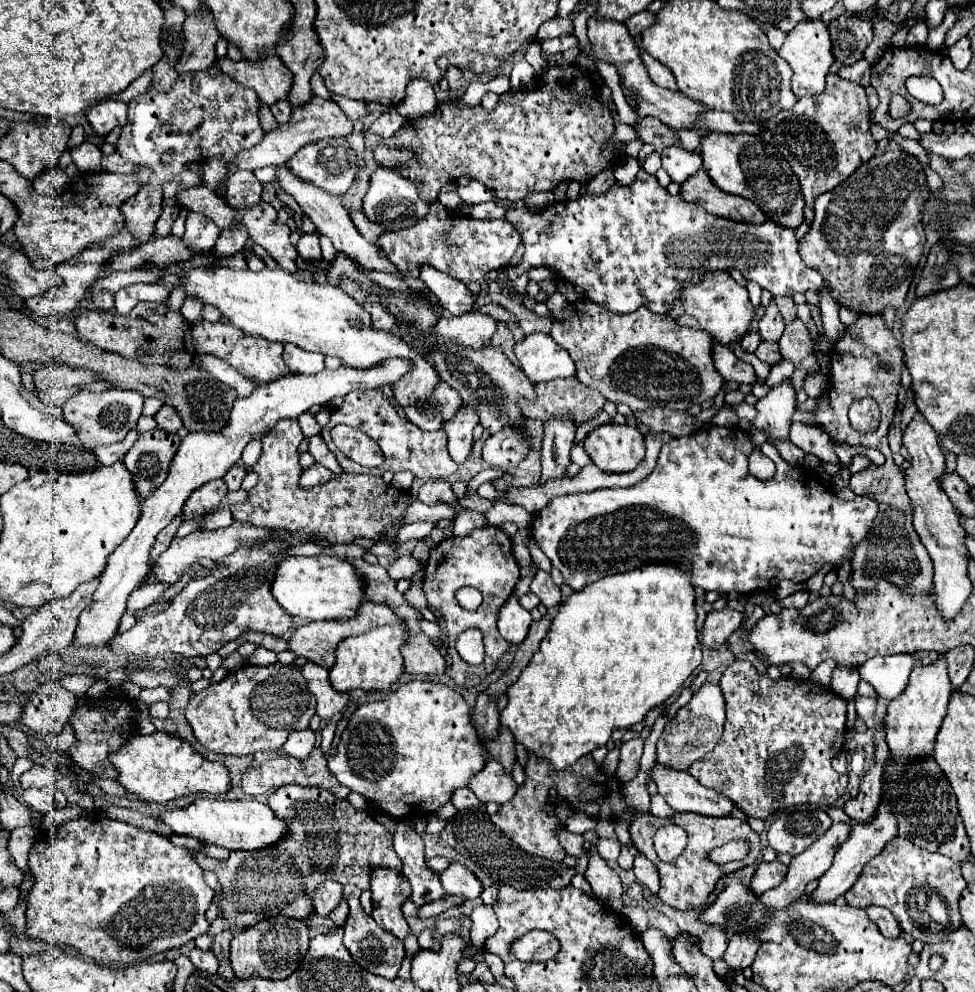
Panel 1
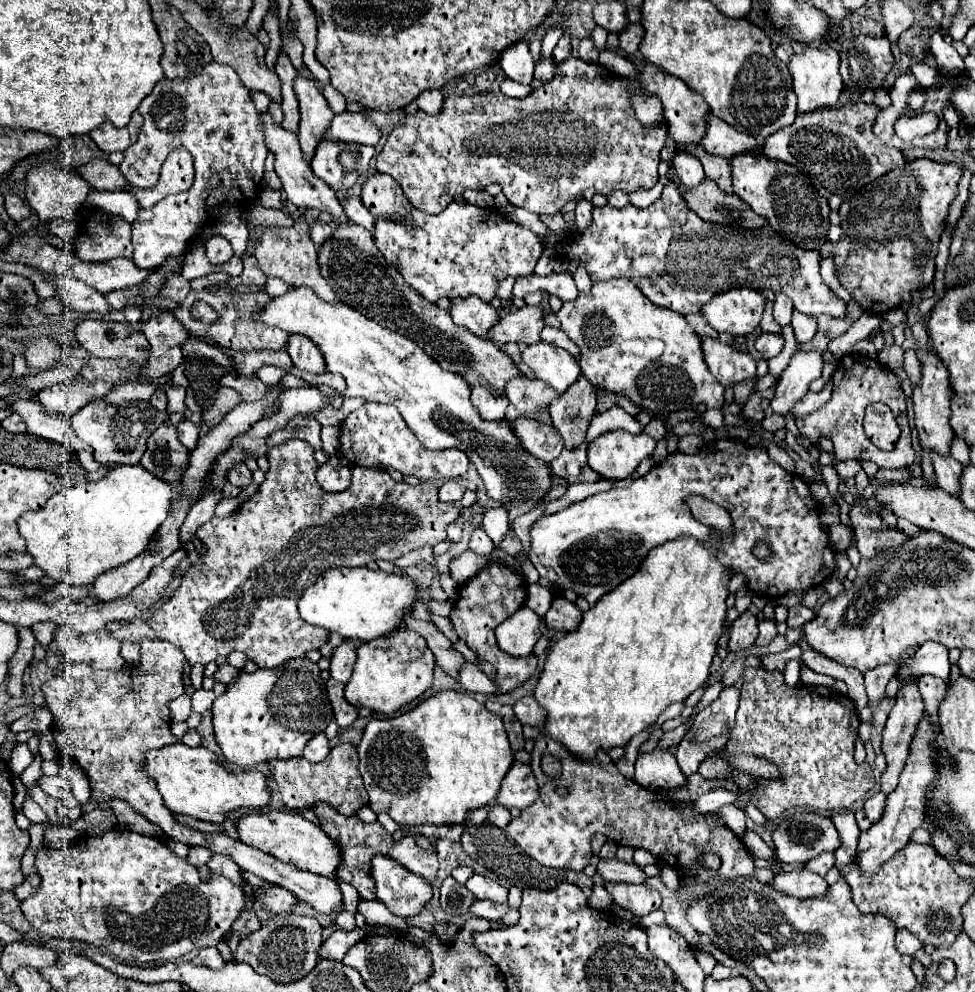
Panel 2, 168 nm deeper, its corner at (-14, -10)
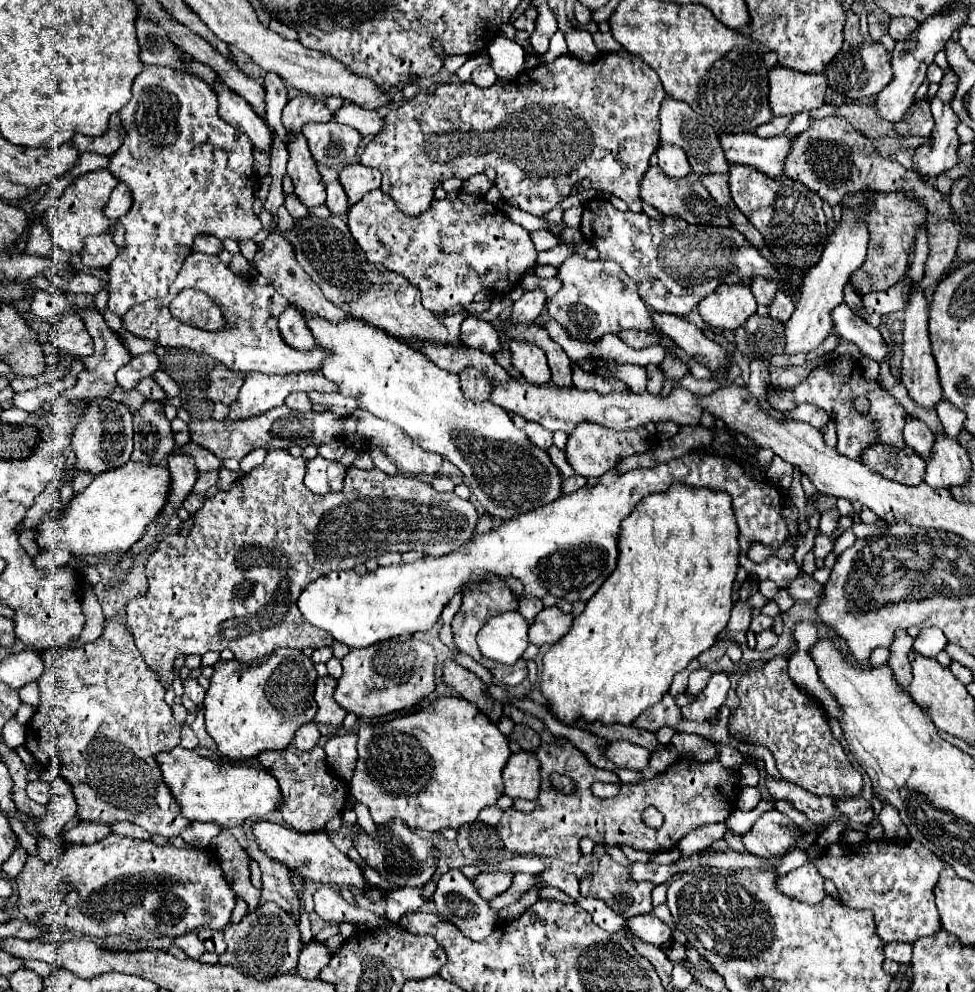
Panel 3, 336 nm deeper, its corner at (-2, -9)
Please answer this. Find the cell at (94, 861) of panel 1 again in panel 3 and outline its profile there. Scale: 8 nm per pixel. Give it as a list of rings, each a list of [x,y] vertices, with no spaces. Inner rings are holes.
[[[108,834],[94,844],[70,844],[58,866],[44,864],[40,856],[30,856],[24,870],[16,878],[20,914],[34,926],[60,926],[90,936],[116,950],[124,940],[156,940],[164,936],[182,936],[204,928],[222,930],[230,922],[236,896],[224,878],[224,870],[212,850],[176,848],[174,844],[156,846],[152,840],[136,840],[128,836]],[[76,888],[80,898],[74,908],[64,904],[64,894]]]

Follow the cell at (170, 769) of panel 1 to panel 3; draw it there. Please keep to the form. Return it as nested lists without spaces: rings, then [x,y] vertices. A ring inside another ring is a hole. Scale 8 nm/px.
[[[176,746],[170,752],[156,754],[156,762],[162,770],[164,782],[172,790],[184,818],[188,820],[216,822],[222,828],[236,828],[242,826],[244,820],[260,820],[284,804],[278,782],[272,774],[254,766],[230,764],[208,748],[186,750]]]

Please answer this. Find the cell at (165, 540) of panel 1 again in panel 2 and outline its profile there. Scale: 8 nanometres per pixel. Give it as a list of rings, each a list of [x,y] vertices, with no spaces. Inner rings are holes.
[[[220,493],[208,495],[208,497],[200,499],[200,501],[188,511],[188,517],[186,517],[186,521],[184,521],[184,527],[180,527],[180,543],[194,541],[198,527],[204,525],[206,521],[210,521],[210,519],[214,517],[214,507],[218,505],[218,501],[220,501]]]

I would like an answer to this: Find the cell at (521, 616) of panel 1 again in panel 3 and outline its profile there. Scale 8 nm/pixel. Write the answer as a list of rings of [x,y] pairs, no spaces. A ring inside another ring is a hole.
[[[504,612],[488,620],[478,634],[478,646],[484,658],[514,664],[528,648],[530,624],[520,612]]]

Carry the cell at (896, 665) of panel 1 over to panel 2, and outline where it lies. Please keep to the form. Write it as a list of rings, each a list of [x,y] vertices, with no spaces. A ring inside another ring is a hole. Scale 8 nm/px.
[[[924,643],[910,659],[906,659],[898,671],[896,677],[900,685],[908,683],[910,679],[918,679],[926,673],[932,673],[934,677],[948,679],[950,675],[950,661],[948,661],[948,649],[940,647],[940,643]]]

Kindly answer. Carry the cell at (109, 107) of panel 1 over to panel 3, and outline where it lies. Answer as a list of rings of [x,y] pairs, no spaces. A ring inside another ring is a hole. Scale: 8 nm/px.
[[[112,118],[108,130],[102,136],[88,138],[88,136],[76,134],[72,138],[72,142],[80,152],[96,152],[96,154],[102,154],[102,156],[112,156],[122,146],[124,136],[126,136],[126,132],[124,132],[120,120],[118,120],[118,126],[116,126],[116,118]]]

